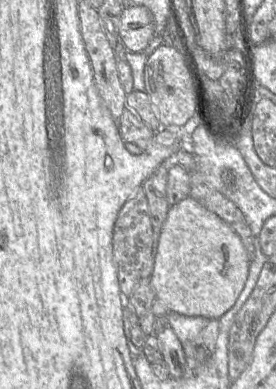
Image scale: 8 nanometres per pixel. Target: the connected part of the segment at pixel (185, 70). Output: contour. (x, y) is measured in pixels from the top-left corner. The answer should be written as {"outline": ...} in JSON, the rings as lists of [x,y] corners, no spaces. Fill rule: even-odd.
{"outline":[[[162,44],[149,55],[144,67],[145,92],[149,95],[156,116],[164,126],[184,126],[195,114],[202,112],[200,98],[195,88],[191,72],[186,64],[181,50],[167,44]]]}

